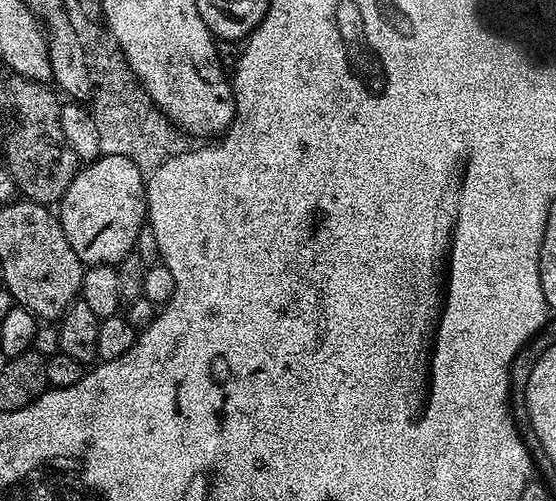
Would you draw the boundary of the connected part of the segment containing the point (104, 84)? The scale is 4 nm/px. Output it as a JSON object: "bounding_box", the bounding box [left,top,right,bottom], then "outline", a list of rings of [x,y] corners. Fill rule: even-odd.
{"bounding_box":[90,42,186,166],"outline":[[[110,42],[110,58],[106,45],[106,66],[90,68],[90,72],[104,72],[106,76],[101,80],[94,80],[92,95],[92,113],[96,120],[96,128],[100,128],[100,146],[103,154],[115,154],[132,160],[137,166],[158,166],[162,158],[170,158],[170,154],[178,154],[182,146],[186,146],[186,138],[170,130],[162,118],[158,118],[158,110],[146,102],[146,94],[135,83],[132,71],[124,64],[124,56],[119,48],[112,48]]]}

